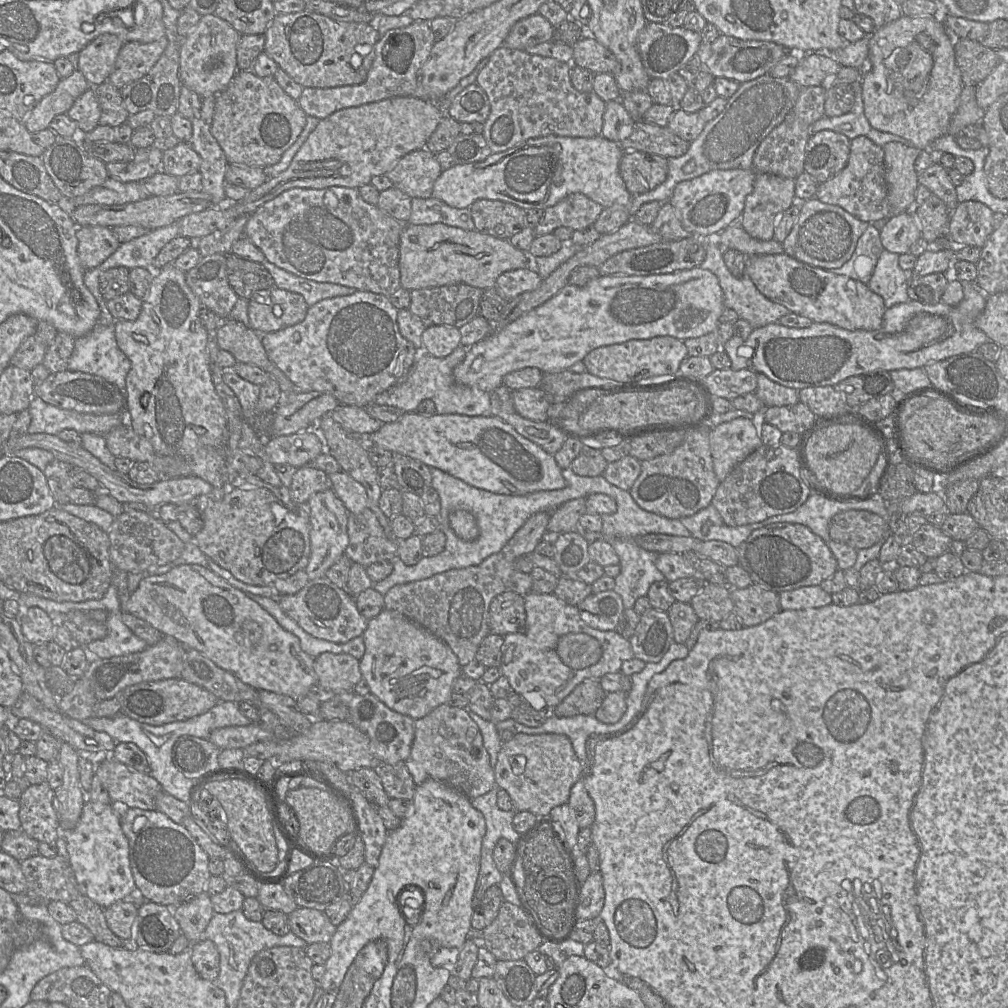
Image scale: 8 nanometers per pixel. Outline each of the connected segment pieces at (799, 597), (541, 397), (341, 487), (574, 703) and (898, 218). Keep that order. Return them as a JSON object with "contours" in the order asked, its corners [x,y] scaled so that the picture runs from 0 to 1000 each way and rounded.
{"contours":[[[[813,580],[795,582],[773,588],[775,605],[812,603],[825,598],[824,590]]],[[[535,384],[509,387],[508,397],[511,407],[518,414],[533,419],[544,418],[546,399]]],[[[340,467],[324,471],[346,510],[356,510],[365,503],[365,491],[358,479]]],[[[579,675],[548,704],[552,711],[589,709],[602,688],[594,675]]],[[[898,209],[880,218],[873,229],[873,238],[882,250],[897,252],[914,235],[913,223],[904,209]]]]}

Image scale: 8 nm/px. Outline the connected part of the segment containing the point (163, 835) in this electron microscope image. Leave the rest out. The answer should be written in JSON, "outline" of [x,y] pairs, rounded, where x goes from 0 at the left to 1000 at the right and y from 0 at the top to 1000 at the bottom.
{"outline":[[[120,802],[119,819],[127,834],[129,861],[135,881],[145,894],[172,902],[204,884],[209,869],[207,849],[182,818],[173,816],[155,804]]]}

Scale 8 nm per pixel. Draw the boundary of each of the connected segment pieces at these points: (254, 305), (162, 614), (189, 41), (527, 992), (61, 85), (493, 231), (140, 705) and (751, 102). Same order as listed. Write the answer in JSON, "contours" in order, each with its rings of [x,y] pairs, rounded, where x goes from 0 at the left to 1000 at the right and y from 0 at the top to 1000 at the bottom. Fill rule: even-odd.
{"contours":[[[[275,285],[255,290],[246,297],[248,325],[264,331],[291,323],[303,316],[306,306],[296,291]]],[[[194,560],[178,561],[163,569],[143,572],[122,599],[121,607],[146,617],[164,632],[175,634],[184,643],[196,646],[254,685],[264,685],[296,694],[315,678],[312,653],[300,645],[297,633],[278,621],[272,612],[242,587],[230,582],[204,563]]],[[[212,14],[199,17],[182,40],[179,48],[178,78],[181,84],[197,95],[206,96],[221,90],[235,72],[235,43],[238,34]]],[[[495,952],[489,967],[494,979],[501,989],[511,998],[528,996],[533,989],[532,967],[521,952]]],[[[73,69],[69,75],[62,77],[59,80],[56,88],[50,93],[46,94],[35,105],[35,107],[28,114],[26,114],[22,122],[30,132],[39,131],[49,127],[49,124],[54,116],[59,113],[66,113],[67,109],[71,106],[74,99],[89,86],[90,84],[84,78],[82,73],[77,69]]],[[[477,197],[465,206],[471,228],[494,237],[505,238],[525,223],[522,208],[505,200]]],[[[180,673],[140,677],[124,683],[113,691],[119,696],[119,707],[150,720],[160,720],[197,710],[218,696],[209,687]]],[[[763,72],[735,82],[732,89],[721,98],[718,109],[699,123],[694,134],[684,142],[683,149],[675,156],[663,158],[661,179],[650,188],[627,194],[626,217],[639,202],[665,197],[671,184],[693,176],[706,169],[747,168],[747,156],[758,137],[773,124],[787,107],[795,86],[783,76],[767,76]]]]}

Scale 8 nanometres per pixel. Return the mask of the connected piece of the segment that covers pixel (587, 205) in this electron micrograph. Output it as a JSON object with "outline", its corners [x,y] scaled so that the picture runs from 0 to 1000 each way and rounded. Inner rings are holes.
{"outline":[[[569,191],[540,208],[537,219],[529,224],[532,234],[549,231],[554,225],[575,228],[587,224],[599,206],[579,192]]]}

